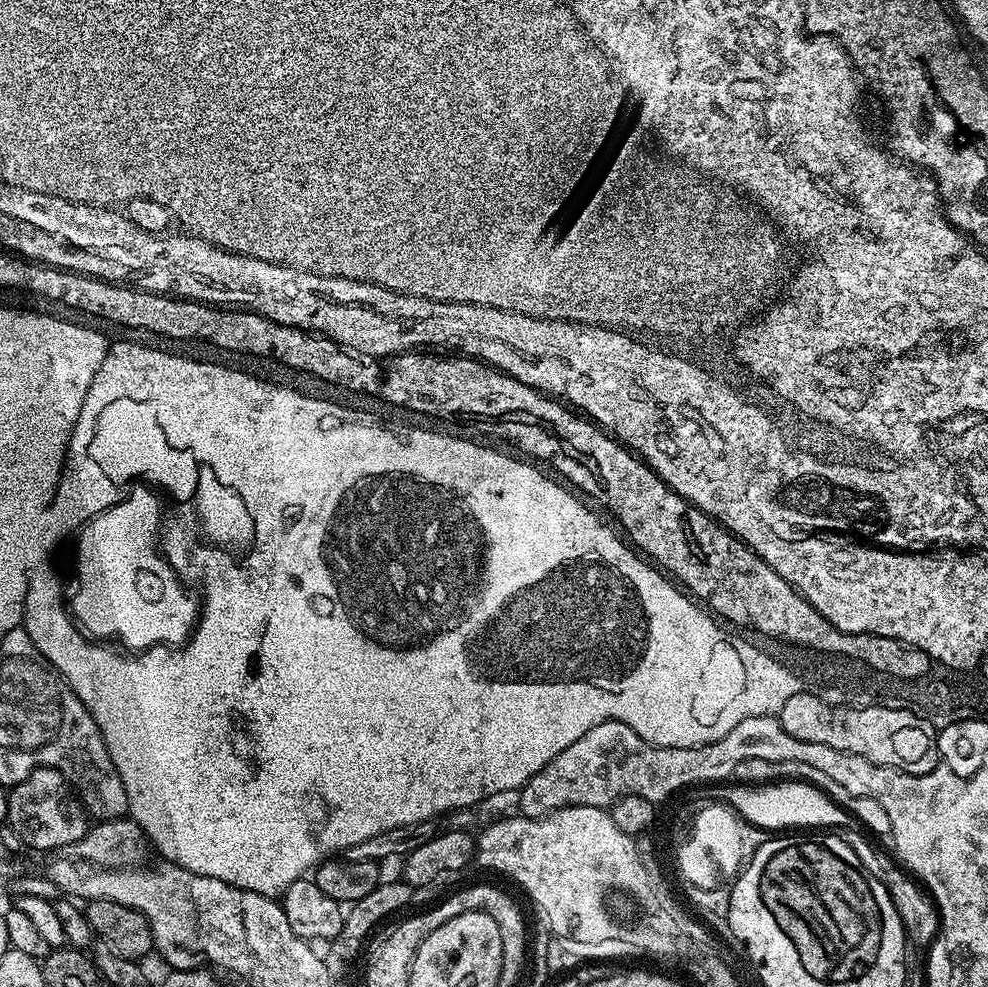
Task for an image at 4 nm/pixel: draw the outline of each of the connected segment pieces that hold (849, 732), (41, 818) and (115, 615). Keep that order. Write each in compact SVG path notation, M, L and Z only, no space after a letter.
M794 694L780 707L778 719L782 730L790 738L834 746L850 754L858 754L875 764L909 772L911 776L925 776L941 763L942 755L936 749L933 725L925 717L893 708L837 708L818 699L814 694Z
M39 768L8 792L7 827L16 831L24 844L40 852L52 852L55 848L71 849L88 833L90 817L71 784L57 768Z
M146 482L146 486L148 490L138 490L134 500L112 510L117 512L89 520L81 531L74 577L76 593L70 596L75 623L89 637L115 642L124 650L183 646L198 623L197 597L195 600L188 593L191 591L168 565L158 543L162 532L160 509L168 506L168 492L164 498L160 482Z

